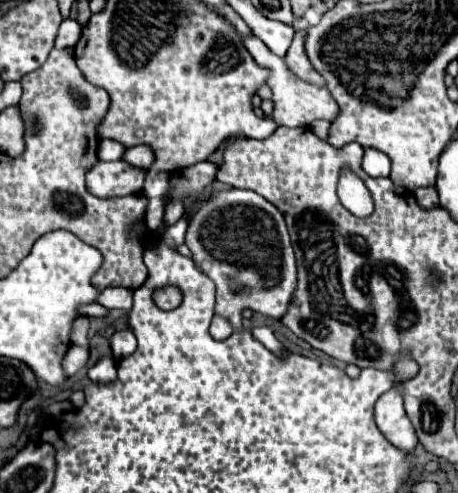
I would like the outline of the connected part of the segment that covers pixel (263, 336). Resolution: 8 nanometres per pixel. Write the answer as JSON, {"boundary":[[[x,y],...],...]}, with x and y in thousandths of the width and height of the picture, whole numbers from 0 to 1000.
{"boundary":[[[570,661],[570,665],[552,665],[548,669],[552,686],[561,686],[570,698],[579,698],[587,710],[596,710],[600,718],[614,718],[618,714],[618,698],[596,682],[596,673],[583,665],[583,661]]]}

